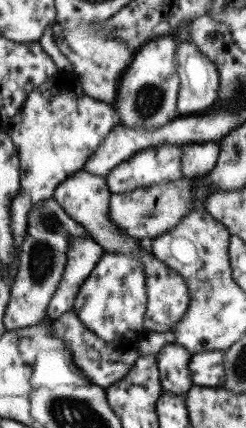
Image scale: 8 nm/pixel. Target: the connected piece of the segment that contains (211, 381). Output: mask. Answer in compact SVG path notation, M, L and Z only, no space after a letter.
M206 350L194 354L188 365L194 386L202 388L222 387L226 380L224 350Z

